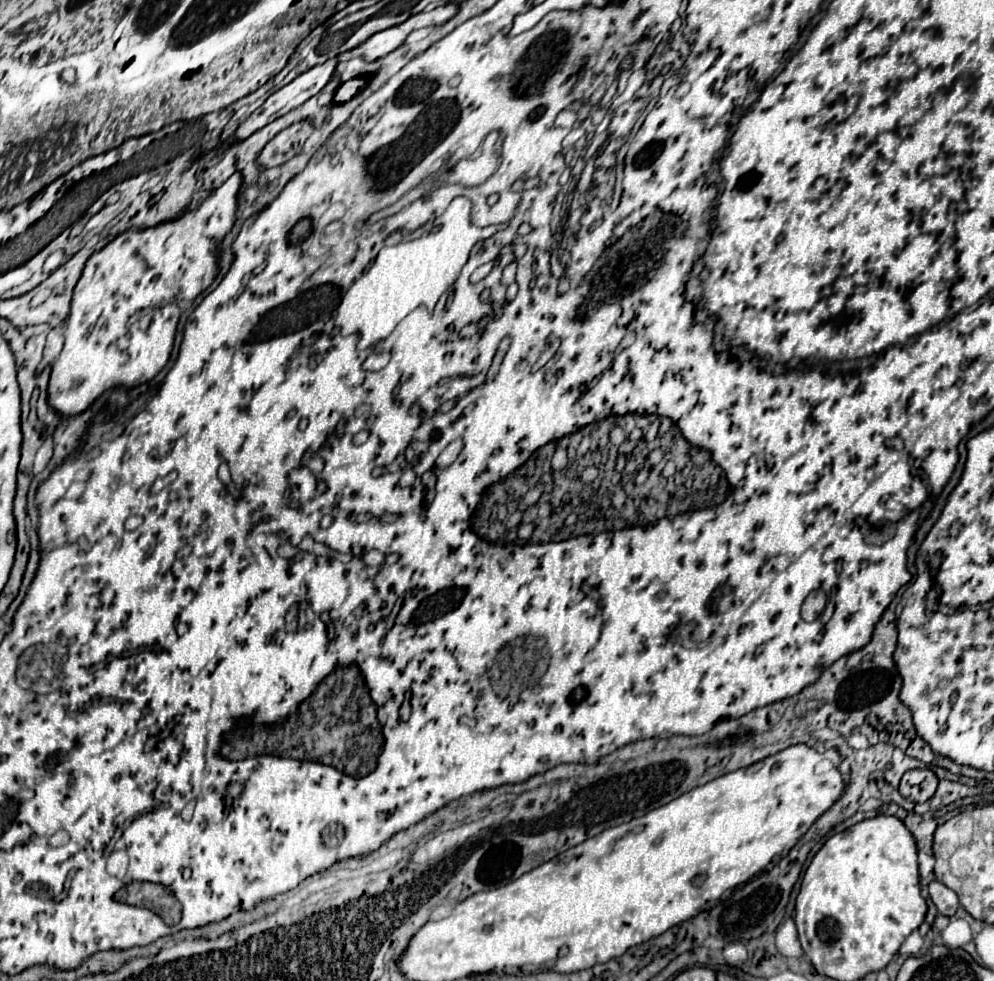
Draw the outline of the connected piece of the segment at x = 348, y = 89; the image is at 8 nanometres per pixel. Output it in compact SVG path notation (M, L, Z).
M359 76L359 78L353 78L353 80L349 80L349 82L343 82L343 84L335 90L333 102L335 102L335 104L343 104L343 102L351 100L359 90L365 88L365 84L367 84L367 78L365 78L365 76Z

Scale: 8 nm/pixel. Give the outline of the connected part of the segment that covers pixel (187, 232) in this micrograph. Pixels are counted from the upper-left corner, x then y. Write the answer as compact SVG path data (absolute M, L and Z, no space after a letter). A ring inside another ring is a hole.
M235 174L201 204L187 210L181 220L143 232L121 232L91 256L75 286L71 316L63 326L63 354L51 372L51 406L59 414L79 414L107 388L119 384L133 388L151 380L167 364L179 322L177 304L183 298L199 296L213 282L217 274L215 246L235 222L242 182L242 176ZM139 236L145 238L145 246L139 246ZM143 264L149 264L147 270L143 270ZM121 274L137 274L143 280L137 282L133 292L123 294Z

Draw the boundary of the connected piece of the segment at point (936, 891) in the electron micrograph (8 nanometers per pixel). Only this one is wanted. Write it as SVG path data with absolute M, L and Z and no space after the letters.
M933 880L933 882L929 884L929 894L931 894L931 900L933 900L933 904L937 906L939 914L949 916L949 918L955 916L955 912L957 912L957 908L959 908L959 898L957 898L957 894L955 894L951 888L947 888L945 884Z

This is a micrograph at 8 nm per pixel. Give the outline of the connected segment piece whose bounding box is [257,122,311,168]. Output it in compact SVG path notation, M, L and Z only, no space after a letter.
M297 122L285 130L281 130L267 146L257 154L257 164L261 168L273 168L287 162L291 156L301 152L301 146L311 136L311 124Z

